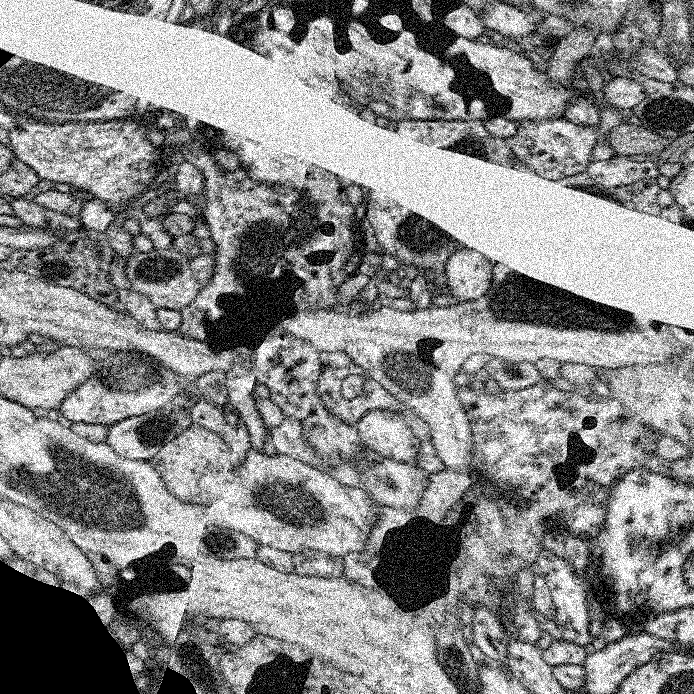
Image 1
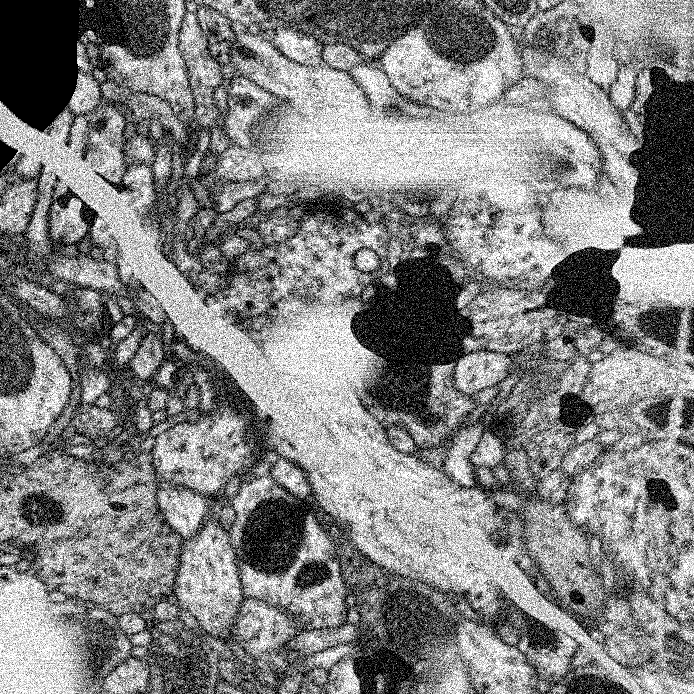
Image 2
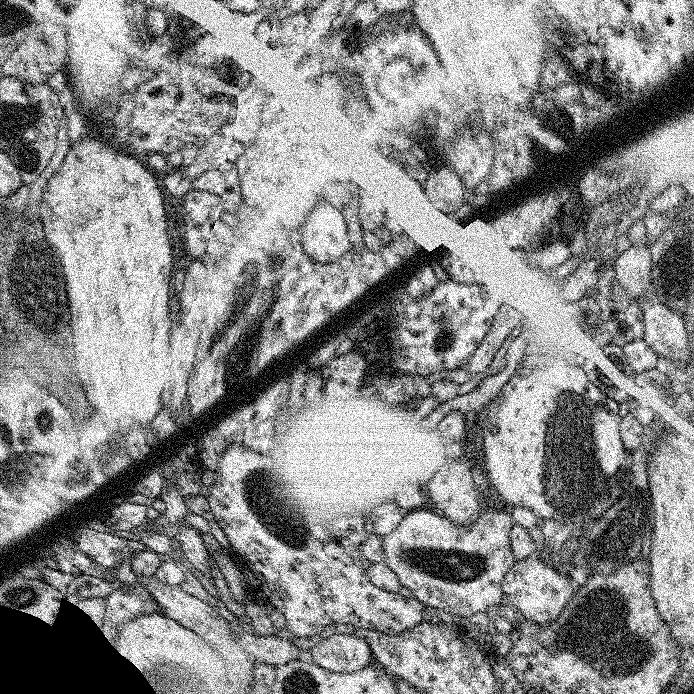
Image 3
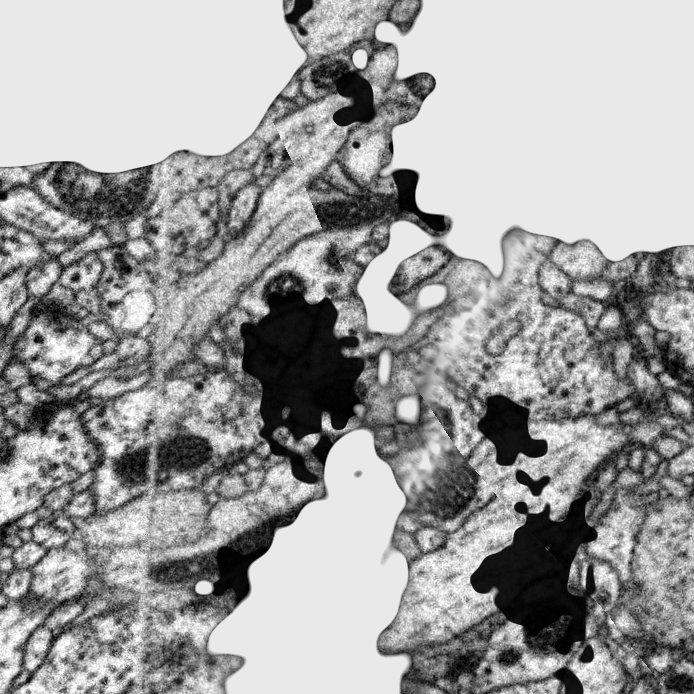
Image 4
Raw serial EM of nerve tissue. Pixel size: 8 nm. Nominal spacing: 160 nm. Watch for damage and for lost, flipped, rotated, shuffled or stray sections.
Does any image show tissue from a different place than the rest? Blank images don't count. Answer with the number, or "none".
none

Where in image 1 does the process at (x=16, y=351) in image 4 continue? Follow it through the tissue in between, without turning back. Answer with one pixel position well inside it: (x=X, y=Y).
(x=573, y=620)

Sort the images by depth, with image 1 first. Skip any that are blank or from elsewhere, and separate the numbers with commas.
1, 4, 2, 3

